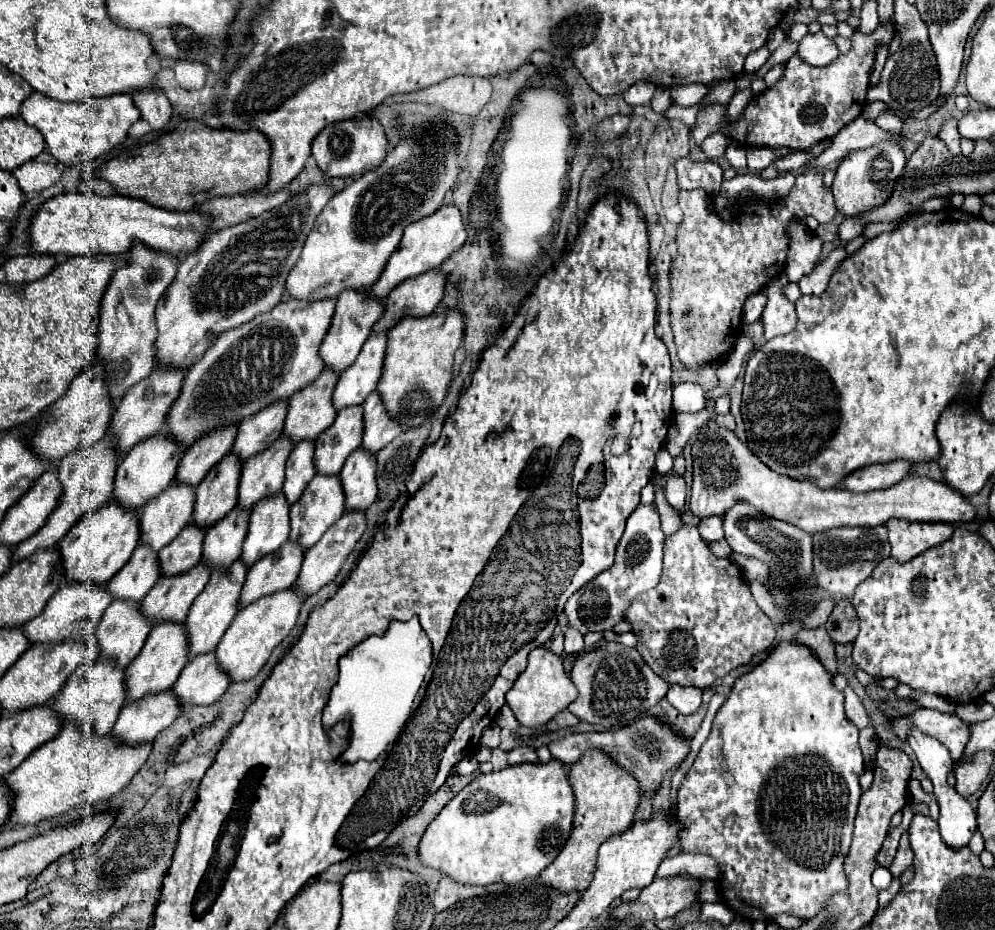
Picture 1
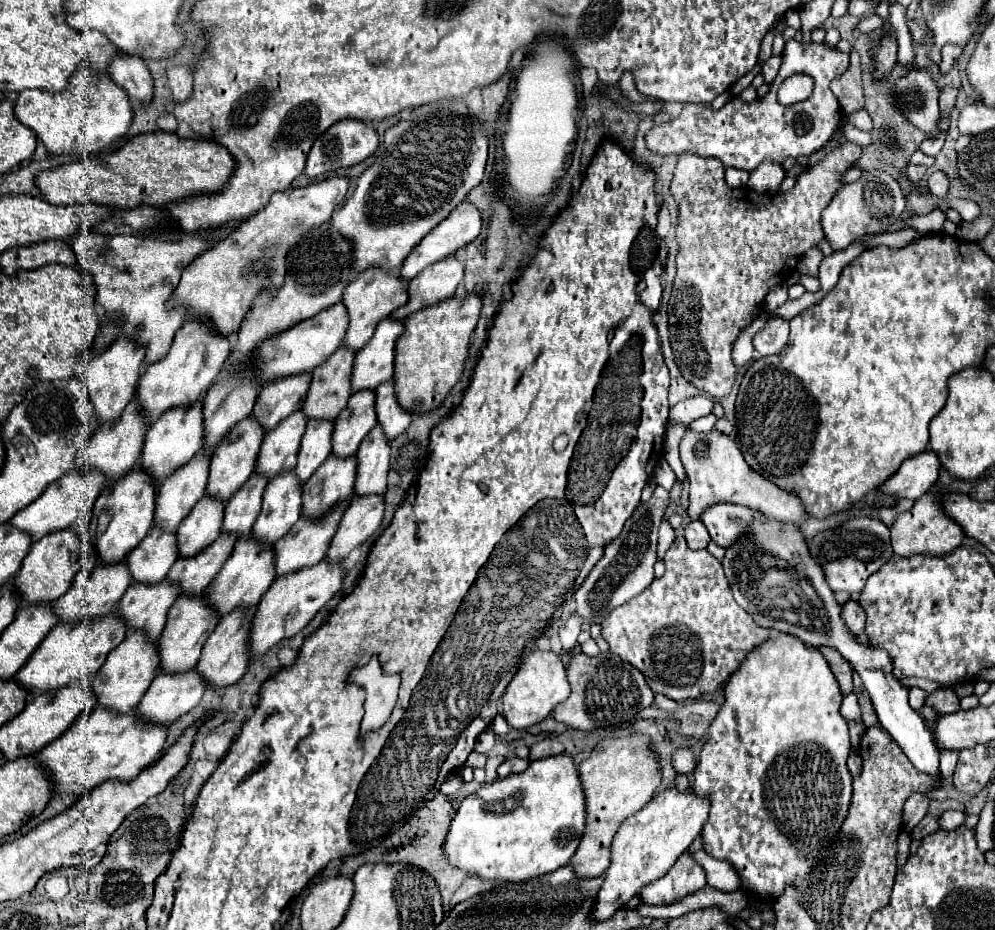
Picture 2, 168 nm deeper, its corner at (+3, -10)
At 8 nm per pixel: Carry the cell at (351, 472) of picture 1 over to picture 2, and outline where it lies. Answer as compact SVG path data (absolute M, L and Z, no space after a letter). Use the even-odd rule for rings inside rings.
M373 428L361 442L357 454L355 496L379 496L387 488L389 470L389 442L381 436L381 428Z

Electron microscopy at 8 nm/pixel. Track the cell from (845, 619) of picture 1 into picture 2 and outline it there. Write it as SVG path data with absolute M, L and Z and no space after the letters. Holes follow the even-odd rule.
M849 600L847 604L843 604L843 610L841 610L841 618L847 626L847 630L855 636L859 636L865 628L865 612L863 608L859 606L857 600Z

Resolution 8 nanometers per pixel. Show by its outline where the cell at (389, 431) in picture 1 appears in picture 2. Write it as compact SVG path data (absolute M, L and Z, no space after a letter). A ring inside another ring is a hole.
M393 380L381 384L375 392L375 412L377 424L381 426L387 440L395 440L401 432L405 432L411 424L411 416L401 412L395 396L393 396Z

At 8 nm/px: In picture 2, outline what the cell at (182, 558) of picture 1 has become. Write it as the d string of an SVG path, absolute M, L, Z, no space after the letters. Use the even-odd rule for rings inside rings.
M203 496L195 504L193 512L183 520L183 524L179 524L175 532L179 558L197 556L201 550L205 550L219 538L217 528L221 528L223 510L225 504L217 504L217 500L209 500L209 496Z

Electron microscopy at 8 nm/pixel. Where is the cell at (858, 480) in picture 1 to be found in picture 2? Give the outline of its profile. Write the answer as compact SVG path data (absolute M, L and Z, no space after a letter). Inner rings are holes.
M927 450L923 454L905 460L901 468L875 490L875 496L881 494L881 496L895 496L899 500L901 498L917 500L933 488L937 476L939 476L937 456L933 456L933 452Z

